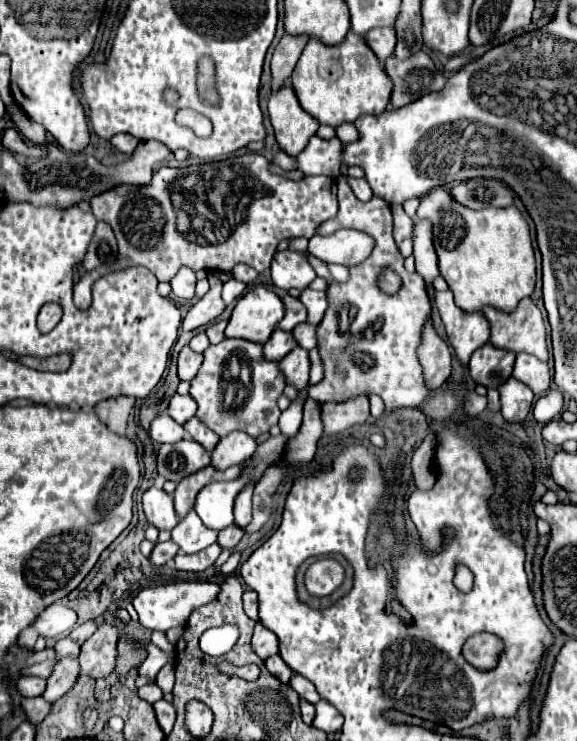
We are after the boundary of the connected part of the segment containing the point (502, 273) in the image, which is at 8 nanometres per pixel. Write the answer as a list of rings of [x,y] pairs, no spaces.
[[[437,187],[421,197],[417,217],[433,221],[433,243],[441,277],[453,291],[457,307],[465,313],[481,311],[487,305],[511,313],[523,297],[533,293],[535,255],[531,233],[517,207],[471,211],[455,203],[443,187]]]

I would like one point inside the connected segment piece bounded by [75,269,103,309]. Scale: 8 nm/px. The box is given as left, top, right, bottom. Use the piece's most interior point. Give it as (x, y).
(83, 289)

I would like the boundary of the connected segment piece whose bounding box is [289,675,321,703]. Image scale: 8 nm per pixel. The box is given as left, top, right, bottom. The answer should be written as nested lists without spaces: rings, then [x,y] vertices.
[[[293,675],[291,681],[289,681],[289,685],[299,693],[301,699],[307,699],[309,703],[319,703],[321,697],[319,697],[315,685],[313,685],[309,679],[305,679],[305,677],[301,677],[301,675]]]

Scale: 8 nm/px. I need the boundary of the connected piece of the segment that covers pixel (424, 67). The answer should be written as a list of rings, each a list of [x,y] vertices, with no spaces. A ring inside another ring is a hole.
[[[425,51],[411,55],[407,61],[399,61],[395,55],[391,55],[385,61],[385,73],[393,81],[393,107],[403,107],[427,93],[441,91],[447,83],[443,73],[435,69],[431,57]]]

